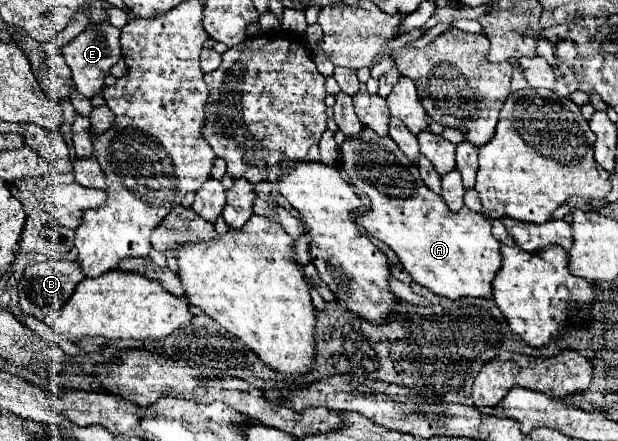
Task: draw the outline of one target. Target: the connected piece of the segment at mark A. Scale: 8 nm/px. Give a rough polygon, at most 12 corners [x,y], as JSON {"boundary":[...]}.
{"boundary":[[362,125],[340,169],[432,293],[492,297],[490,219],[450,211],[388,135]]}

